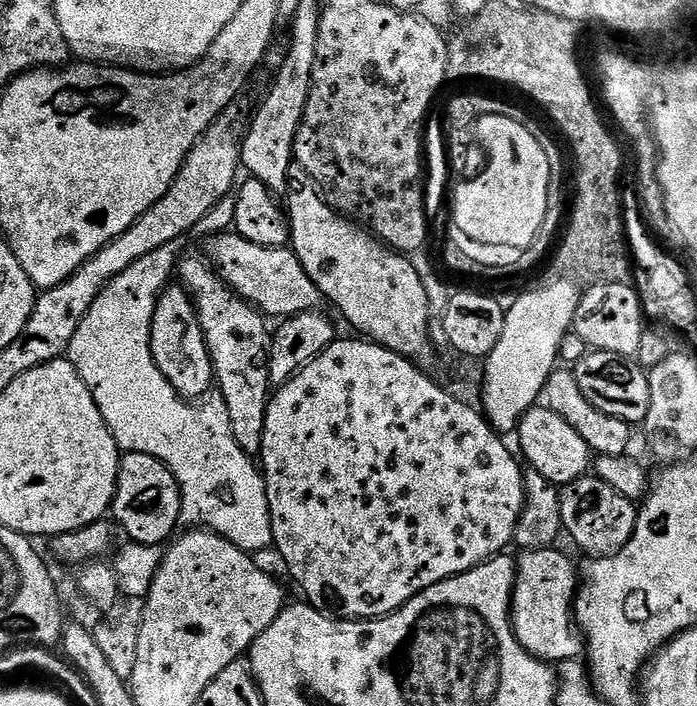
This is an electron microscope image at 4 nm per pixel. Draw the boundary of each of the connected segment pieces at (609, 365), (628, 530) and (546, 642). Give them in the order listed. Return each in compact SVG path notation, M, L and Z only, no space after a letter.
M590 350L574 365L578 390L586 394L586 402L602 414L624 420L629 426L639 425L650 410L650 382L648 372L635 359L609 352Z
M595 474L563 485L559 494L562 529L585 552L585 557L617 556L628 545L636 525L637 501L622 498L618 490L606 486Z
M553 546L550 548L530 548L521 551L519 555L515 557L516 562L516 584L512 588L512 629L514 634L518 638L518 642L522 647L531 655L536 657L538 660L545 662L559 662L562 660L575 660L585 651L586 641L578 631L577 625L574 623L574 601L576 593L578 591L578 568L572 565L572 560L564 552L559 552L559 547Z

